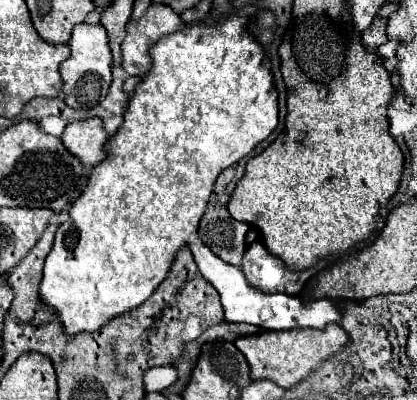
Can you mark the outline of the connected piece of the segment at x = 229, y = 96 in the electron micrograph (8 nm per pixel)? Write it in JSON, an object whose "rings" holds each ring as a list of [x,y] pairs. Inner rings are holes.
{"rings":[[[228,17],[216,25],[200,21],[186,25],[166,39],[162,37],[150,49],[152,67],[136,87],[124,113],[124,123],[110,139],[112,143],[108,143],[110,155],[92,169],[84,193],[72,203],[68,211],[70,219],[58,227],[52,251],[46,255],[40,301],[58,313],[64,333],[98,331],[110,319],[142,305],[168,277],[176,253],[182,247],[190,247],[202,277],[218,289],[226,321],[230,323],[252,323],[274,331],[302,327],[324,329],[328,323],[342,323],[342,309],[330,299],[304,303],[286,293],[264,293],[250,287],[242,269],[212,255],[198,235],[198,223],[216,177],[246,157],[278,125],[278,93],[272,83],[270,59],[248,33],[248,23],[250,17]]]}

